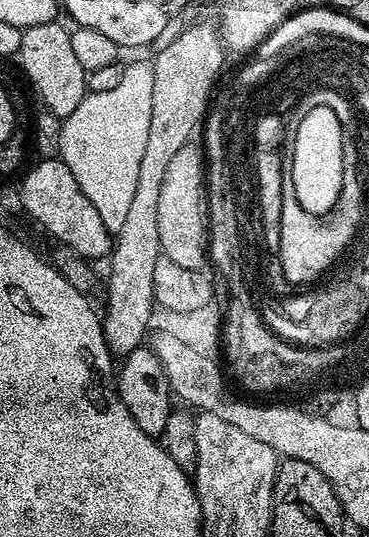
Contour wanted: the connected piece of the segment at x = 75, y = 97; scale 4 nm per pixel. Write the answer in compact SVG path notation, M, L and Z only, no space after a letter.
M53 20L23 30L17 62L31 80L36 95L43 100L42 108L62 119L77 111L77 103L87 96L88 74L74 55L71 29L59 24L58 20Z

